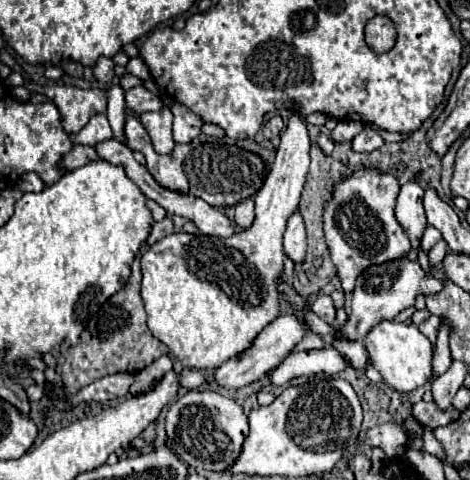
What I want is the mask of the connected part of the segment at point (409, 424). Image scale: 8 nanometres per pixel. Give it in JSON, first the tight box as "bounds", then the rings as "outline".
{"bounds":[401,417,429,451],"outline":[[[413,417],[403,419],[403,421],[401,421],[401,427],[403,427],[405,435],[407,435],[407,445],[409,445],[411,449],[421,451],[421,449],[423,449],[423,429],[429,429],[429,427],[427,427],[427,425],[421,425],[421,423],[419,423],[417,419],[413,419]]]}

